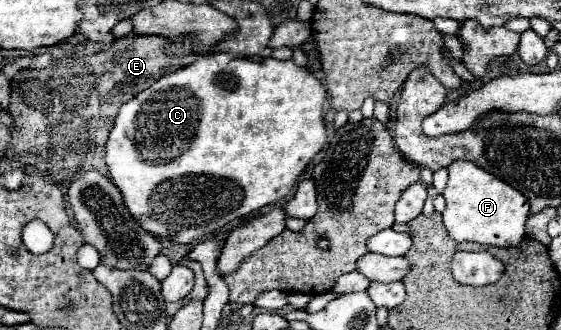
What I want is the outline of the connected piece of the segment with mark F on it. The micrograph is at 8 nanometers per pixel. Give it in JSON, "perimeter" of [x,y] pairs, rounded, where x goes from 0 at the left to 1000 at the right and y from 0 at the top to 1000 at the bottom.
{"perimeter":[[[809,494],[799,506],[802,536],[791,573],[795,633],[788,639],[791,682],[809,730],[845,730],[877,748],[923,748],[938,712],[941,615],[938,597],[895,542],[856,512],[848,494]]]}

